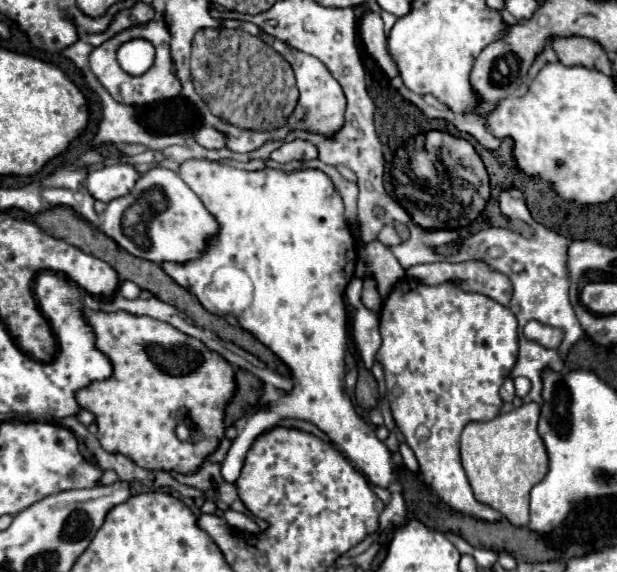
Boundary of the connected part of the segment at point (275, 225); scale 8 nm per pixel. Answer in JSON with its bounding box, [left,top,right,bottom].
[162,159,398,489]

